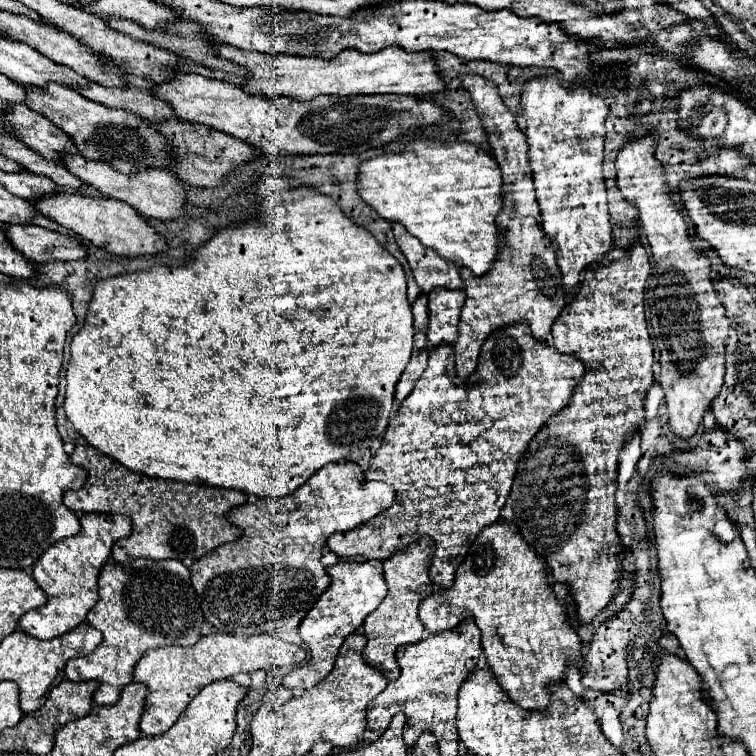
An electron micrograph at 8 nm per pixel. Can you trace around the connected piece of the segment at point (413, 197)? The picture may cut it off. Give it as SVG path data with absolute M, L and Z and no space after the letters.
M418 136L406 148L382 152L362 162L358 168L358 194L368 206L372 206L384 220L404 224L424 246L436 250L442 258L452 260L454 264L464 264L476 276L490 270L498 252L498 228L494 218L502 210L500 190L502 174L496 160L488 150L470 142L434 142Z

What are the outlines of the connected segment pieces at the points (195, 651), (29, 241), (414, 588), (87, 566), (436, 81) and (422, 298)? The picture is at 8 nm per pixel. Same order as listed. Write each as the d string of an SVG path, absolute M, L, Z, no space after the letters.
M208 634L202 636L194 646L164 646L150 650L142 656L134 668L134 680L148 686L150 694L146 698L144 714L140 720L142 736L164 734L178 716L186 710L190 700L210 682L232 678L238 672L256 672L270 666L294 666L304 662L306 652L302 646L278 640L270 634L256 636L234 636L234 634Z
M8 224L4 226L6 238L18 252L36 262L54 262L54 260L80 260L86 256L86 248L70 236L50 232L34 224Z
M422 536L420 540L412 542L402 552L392 554L388 560L384 560L384 578L388 584L388 596L382 600L382 604L364 620L364 634L368 638L368 644L364 648L364 658L374 668L378 668L388 680L396 680L400 676L400 668L396 662L396 648L400 644L414 644L422 640L424 626L418 618L418 606L420 602L430 596L432 582L428 576L430 560L434 558L434 540L430 536Z
M84 514L80 518L82 530L58 544L52 544L32 568L34 580L44 590L48 602L42 608L30 610L20 618L20 630L26 630L38 640L52 640L86 620L86 614L98 602L98 574L110 558L116 540L130 536L132 522L124 514Z
M214 44L214 52L240 64L248 70L248 78L240 88L250 96L270 96L270 98L294 98L312 100L320 94L432 94L444 90L444 80L436 72L436 60L428 52L402 52L402 48L384 48L376 54L364 54L346 50L332 60L324 58L302 58L302 56L270 56L262 52L248 52L226 44Z
M424 292L412 304L412 312L414 312L414 326L416 326L416 330L426 332L426 328L428 328L428 296Z

